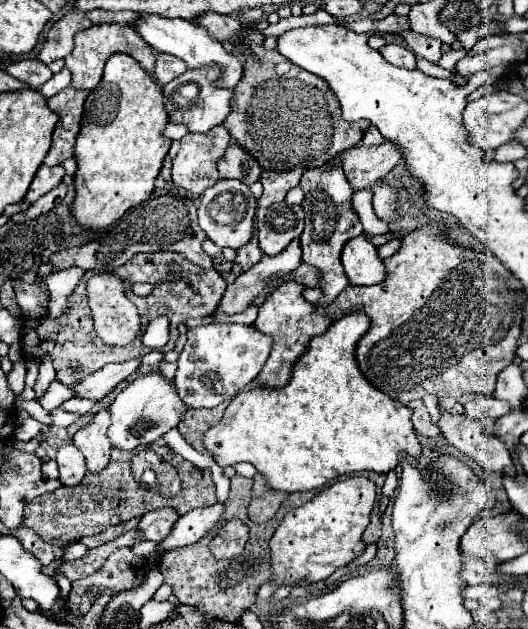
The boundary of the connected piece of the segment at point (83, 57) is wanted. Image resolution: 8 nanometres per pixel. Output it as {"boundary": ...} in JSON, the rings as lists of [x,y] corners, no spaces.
{"boundary":[[[95,25],[95,27],[89,27],[85,31],[79,31],[75,35],[75,49],[65,59],[67,69],[73,73],[73,83],[71,85],[75,89],[87,89],[87,91],[95,89],[97,83],[101,81],[103,67],[105,67],[107,59],[115,53],[131,55],[149,75],[153,75],[155,51],[151,47],[147,47],[147,43],[141,39],[141,35],[135,35],[135,29],[131,29],[127,25]]]}

